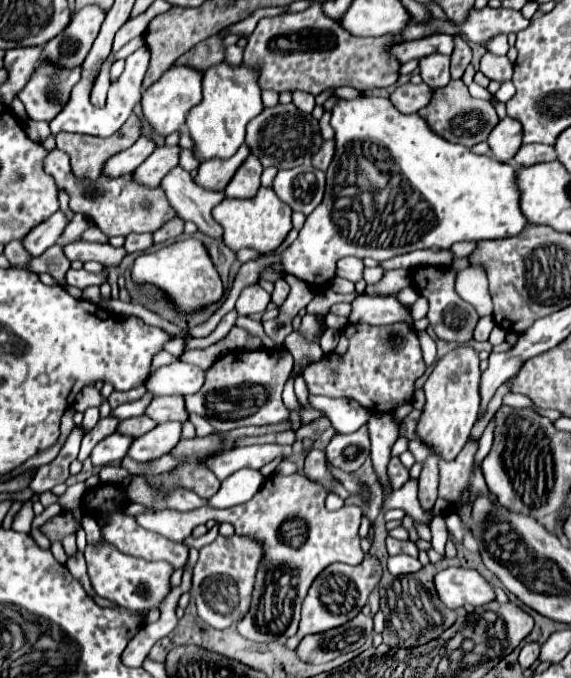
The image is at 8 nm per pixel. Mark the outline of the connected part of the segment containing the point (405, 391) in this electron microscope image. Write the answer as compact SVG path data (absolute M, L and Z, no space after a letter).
M404 323L386 327L348 325L346 337L350 347L344 357L338 359L334 355L326 355L322 361L312 363L302 371L308 393L356 399L374 413L392 413L398 405L410 403L414 383L426 371L418 337Z

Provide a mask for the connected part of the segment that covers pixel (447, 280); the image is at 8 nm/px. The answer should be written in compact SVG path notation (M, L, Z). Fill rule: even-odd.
M418 265L414 269L410 269L412 285L418 290L422 297L428 299L428 321L430 327L434 329L434 333L438 335L438 339L444 341L454 341L454 343L468 343L472 339L474 327L480 319L480 315L476 313L476 309L462 301L454 289L454 281L456 281L456 269L450 267L436 267L436 265Z

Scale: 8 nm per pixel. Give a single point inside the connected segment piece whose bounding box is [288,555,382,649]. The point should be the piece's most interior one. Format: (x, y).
(339, 592)

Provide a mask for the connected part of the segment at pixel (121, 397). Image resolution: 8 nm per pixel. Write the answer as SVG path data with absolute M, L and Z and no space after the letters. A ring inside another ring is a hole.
M140 385L140 387L136 387L136 389L130 389L130 391L112 391L112 395L108 397L108 403L110 403L112 409L116 409L116 407L122 405L122 403L128 403L128 401L136 401L136 399L140 399L144 393L146 393L144 385Z

